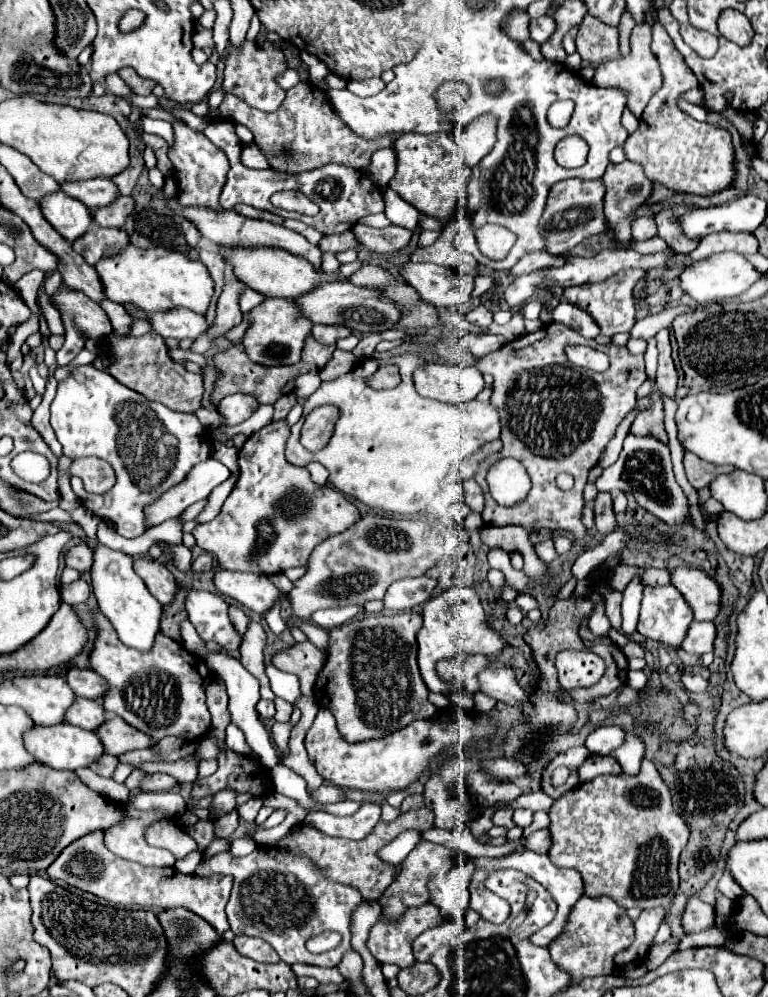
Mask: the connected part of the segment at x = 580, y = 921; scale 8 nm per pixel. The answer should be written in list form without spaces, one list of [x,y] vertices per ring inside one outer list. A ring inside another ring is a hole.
[[[583,895],[575,909],[571,909],[571,917],[567,919],[567,929],[549,945],[551,959],[561,969],[567,969],[571,977],[585,979],[585,977],[597,977],[597,975],[611,975],[615,969],[613,957],[627,949],[633,943],[635,929],[633,921],[627,917],[627,913],[609,897],[587,897]]]

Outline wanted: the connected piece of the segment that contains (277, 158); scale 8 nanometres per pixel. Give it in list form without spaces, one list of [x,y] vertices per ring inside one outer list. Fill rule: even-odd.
[[[305,81],[287,91],[287,97],[277,113],[253,109],[231,93],[225,93],[219,111],[225,119],[233,119],[235,123],[245,125],[253,133],[255,145],[267,157],[269,167],[287,175],[299,175],[329,163],[365,171],[367,165],[371,163],[371,155],[381,147],[389,147],[399,137],[393,133],[387,137],[377,137],[377,141],[361,139],[357,133],[351,133],[351,129],[347,129],[343,121],[339,121],[339,113],[335,113],[329,97],[321,89]]]

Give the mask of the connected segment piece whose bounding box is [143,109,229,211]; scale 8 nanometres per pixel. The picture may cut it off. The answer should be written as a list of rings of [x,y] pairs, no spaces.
[[[143,109],[143,113],[147,117],[153,117],[153,119],[165,119],[173,125],[175,143],[169,147],[169,159],[173,163],[177,185],[179,185],[179,191],[177,191],[179,203],[181,205],[203,205],[203,207],[213,207],[213,209],[221,211],[219,193],[225,185],[225,177],[227,177],[227,171],[229,171],[227,155],[223,155],[221,149],[217,149],[211,141],[207,141],[207,137],[203,133],[193,131],[191,127],[187,127],[173,113],[163,111],[163,109]]]

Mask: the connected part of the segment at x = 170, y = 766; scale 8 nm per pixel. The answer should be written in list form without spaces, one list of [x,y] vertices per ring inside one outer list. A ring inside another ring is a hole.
[[[191,754],[173,763],[147,762],[140,769],[150,774],[166,773],[172,775],[179,783],[193,783],[197,779],[200,759]]]

